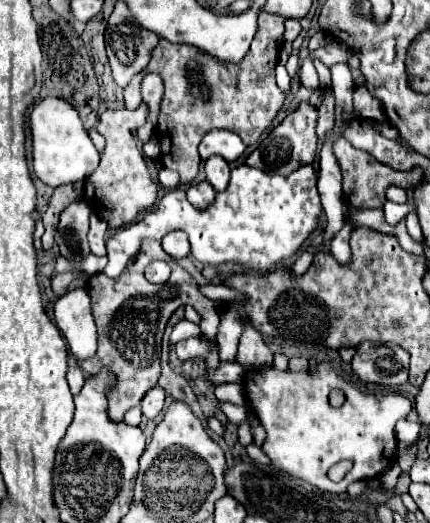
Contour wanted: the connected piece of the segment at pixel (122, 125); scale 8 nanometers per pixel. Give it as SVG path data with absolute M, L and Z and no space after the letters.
M141 103L137 111L105 111L97 123L97 131L105 137L105 149L101 151L101 163L97 171L83 187L83 197L91 211L105 219L111 229L133 223L157 199L157 185L151 179L151 173L143 161L143 153L137 149L137 139L131 133L131 129L145 123L147 113L147 105Z

